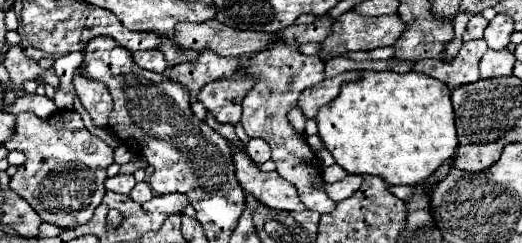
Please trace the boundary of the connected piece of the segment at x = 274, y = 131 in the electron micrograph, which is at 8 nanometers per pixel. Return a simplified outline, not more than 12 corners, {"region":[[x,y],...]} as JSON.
{"region":[[275,44],[243,64],[245,134],[271,146],[303,204],[333,212],[321,162],[287,112],[325,78],[319,56]]}

